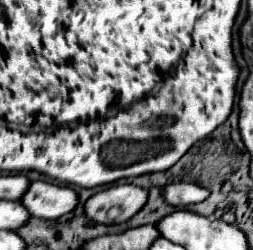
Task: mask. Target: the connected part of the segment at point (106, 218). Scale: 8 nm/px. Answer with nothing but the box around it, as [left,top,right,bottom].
[86,185,148,225]

